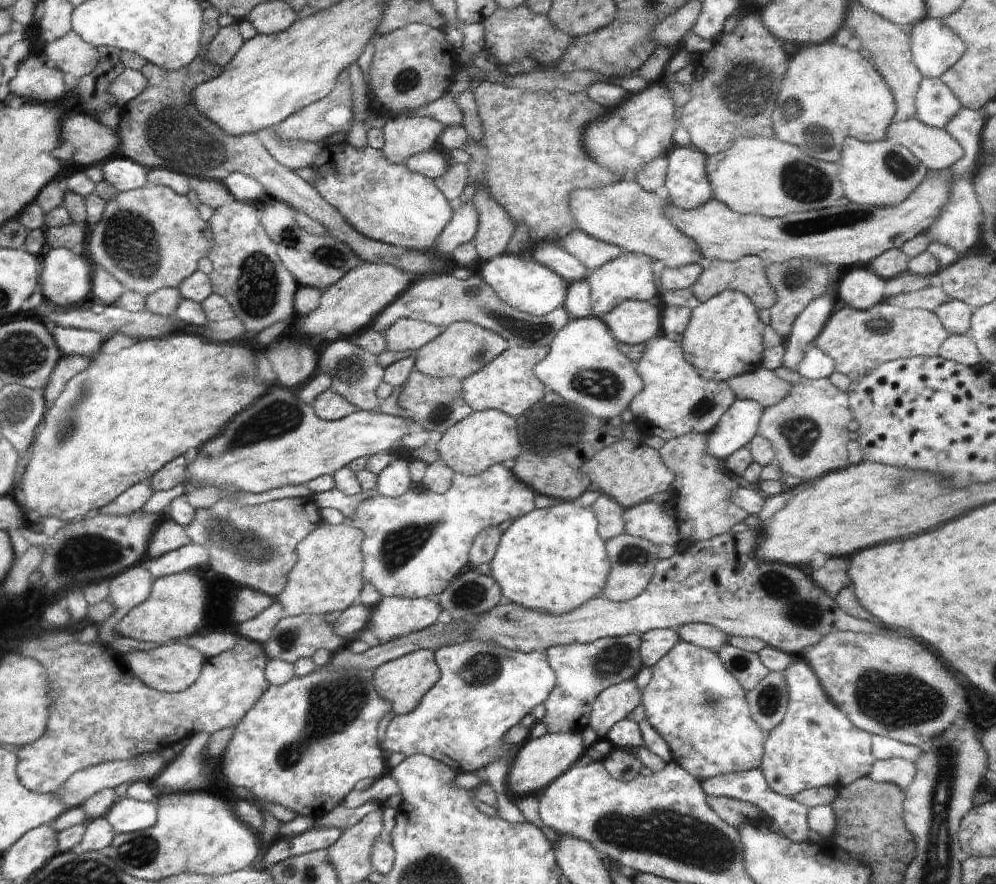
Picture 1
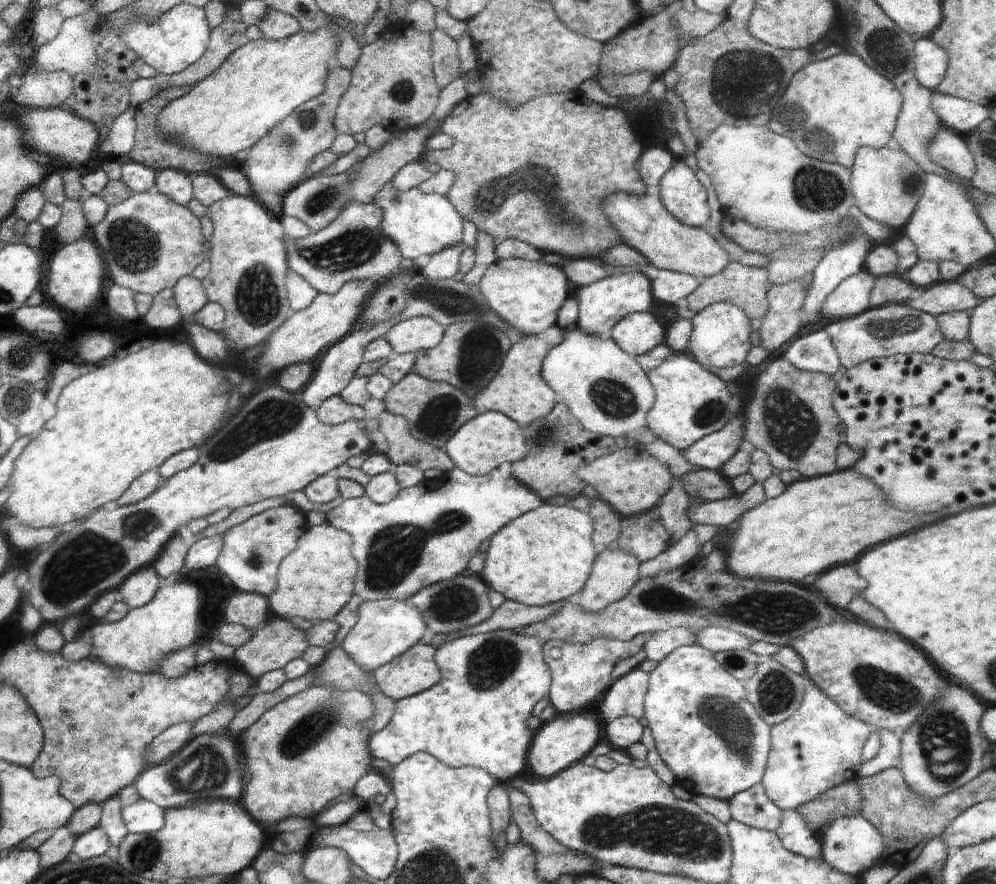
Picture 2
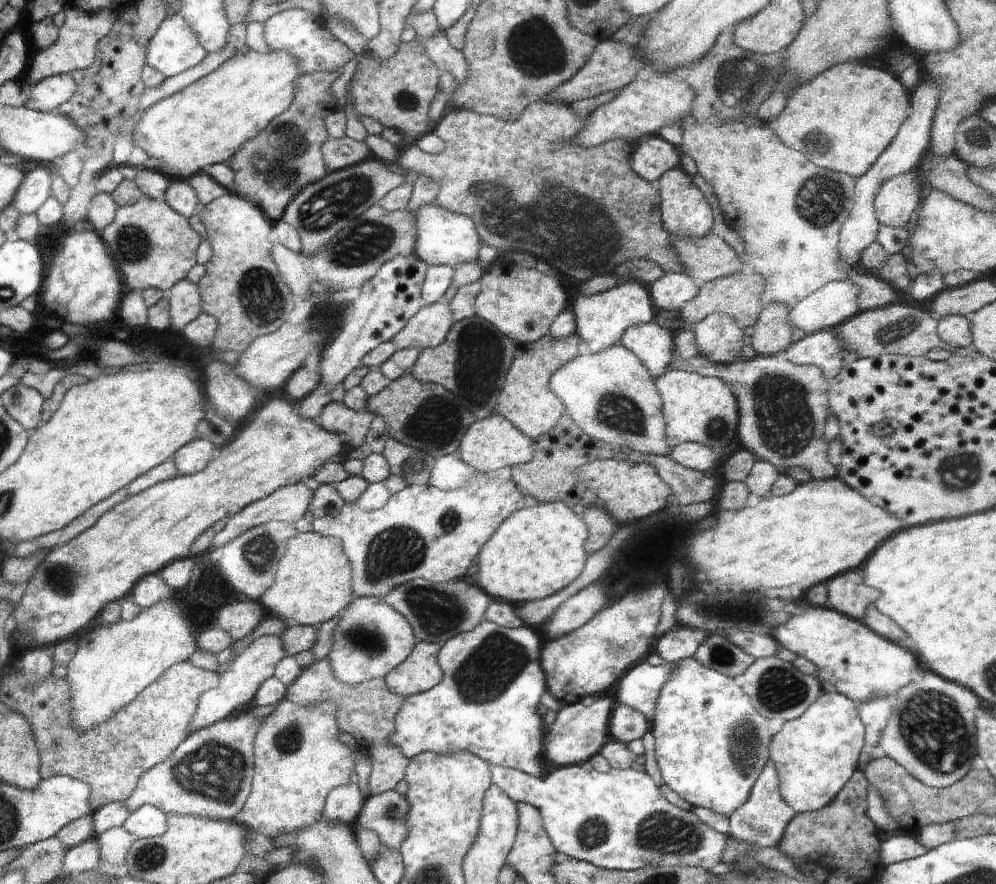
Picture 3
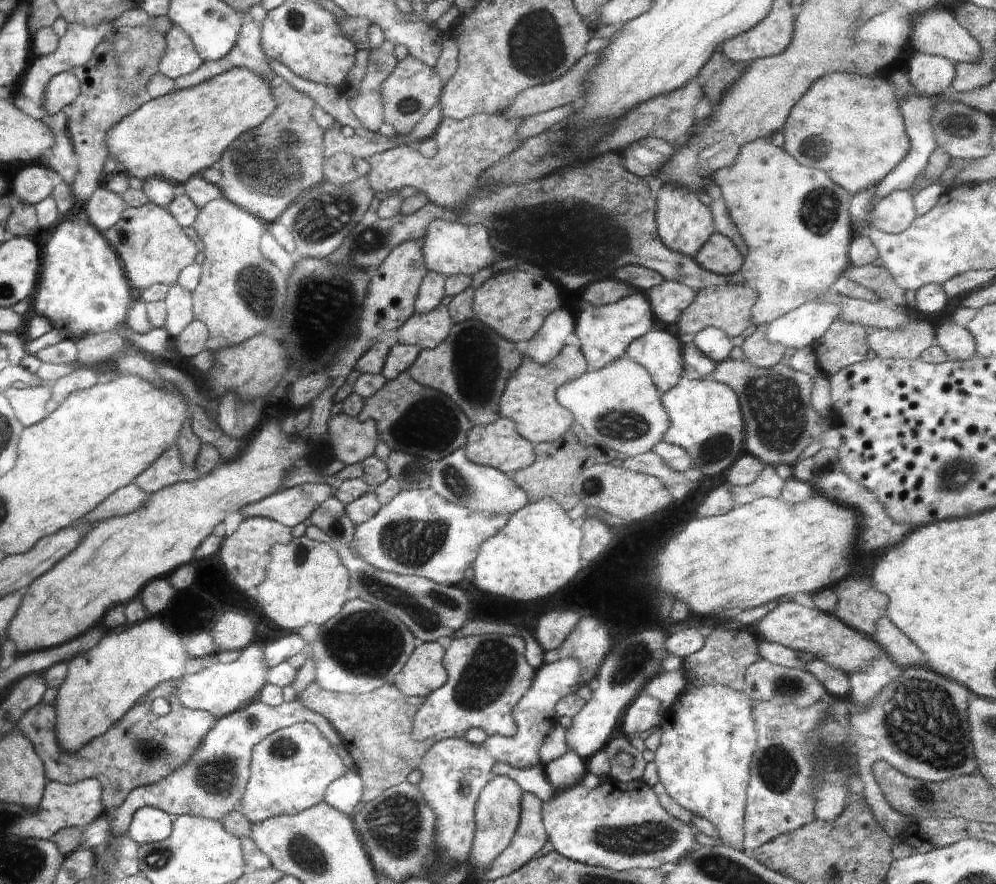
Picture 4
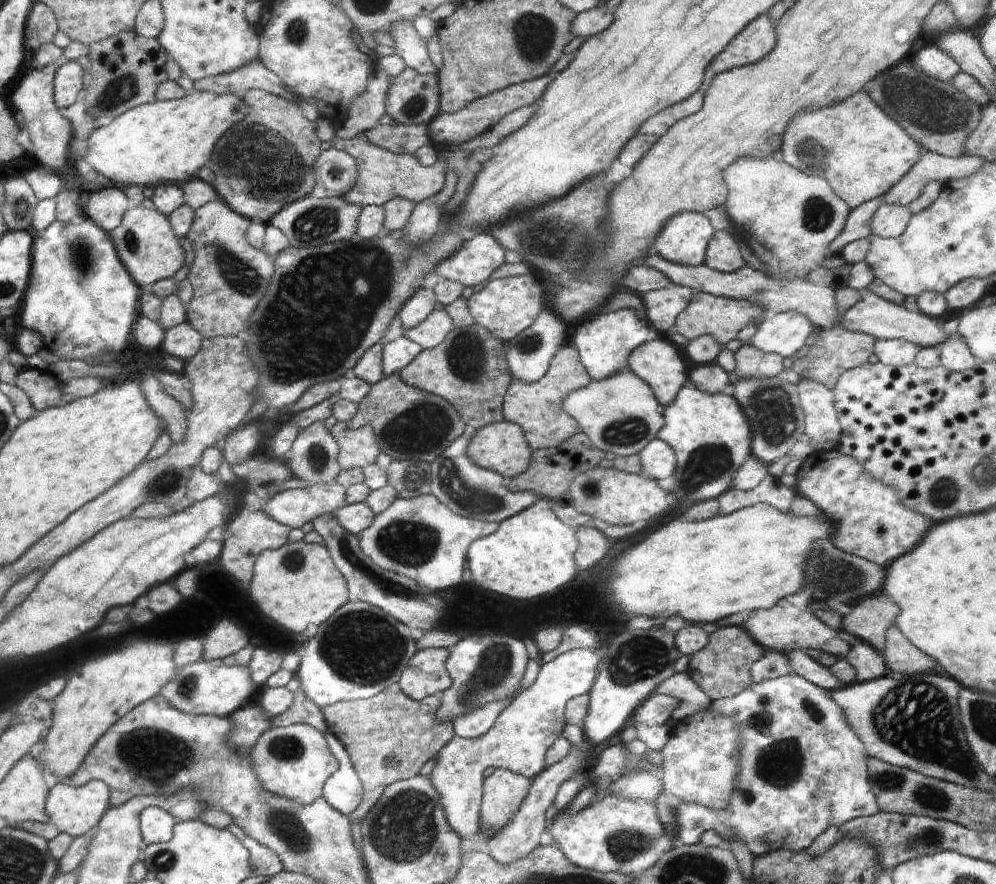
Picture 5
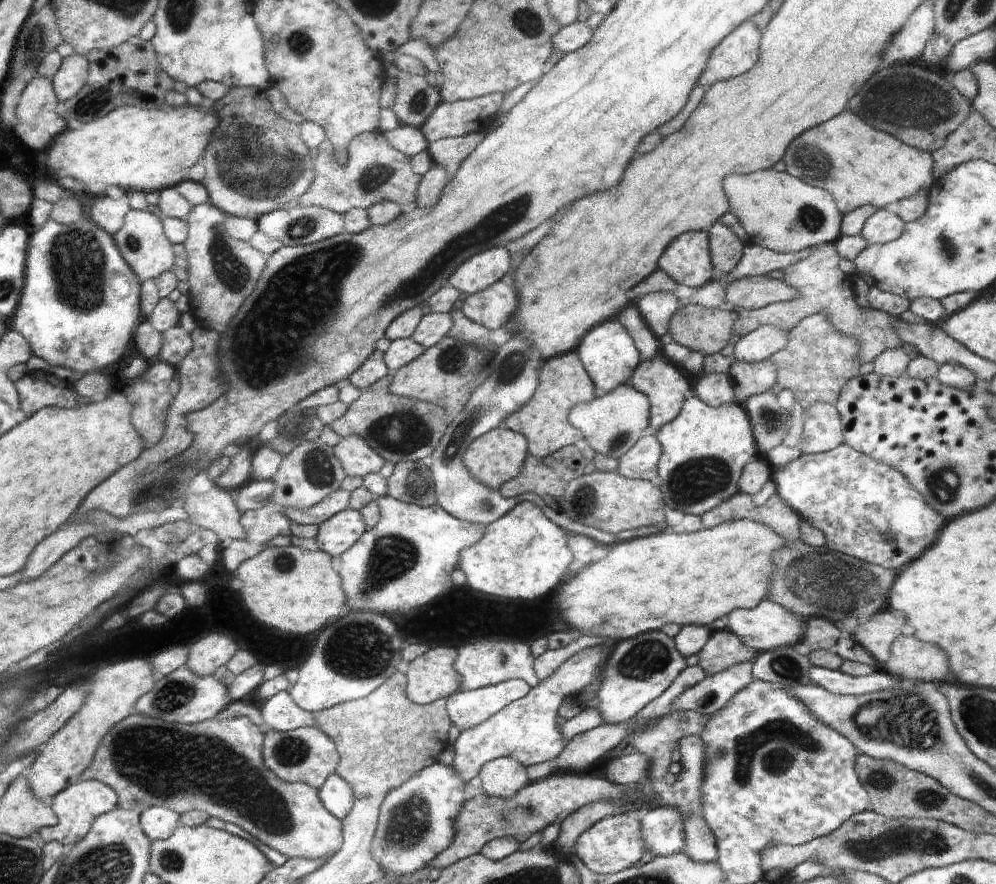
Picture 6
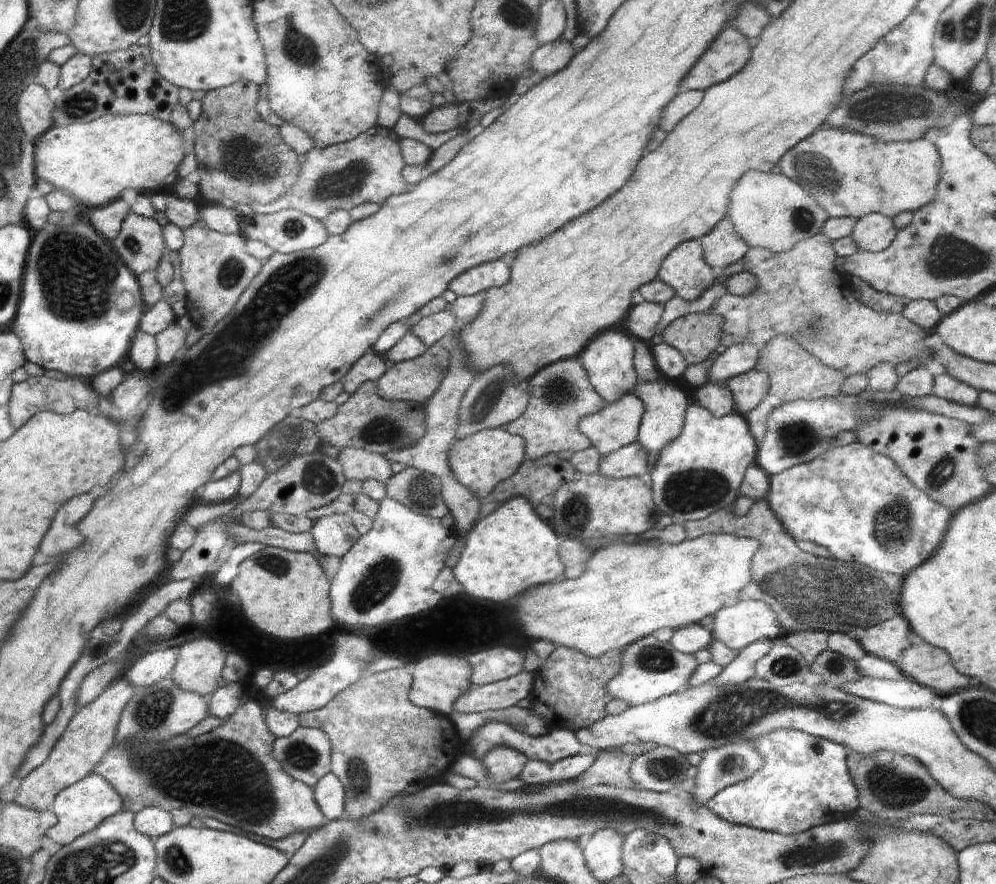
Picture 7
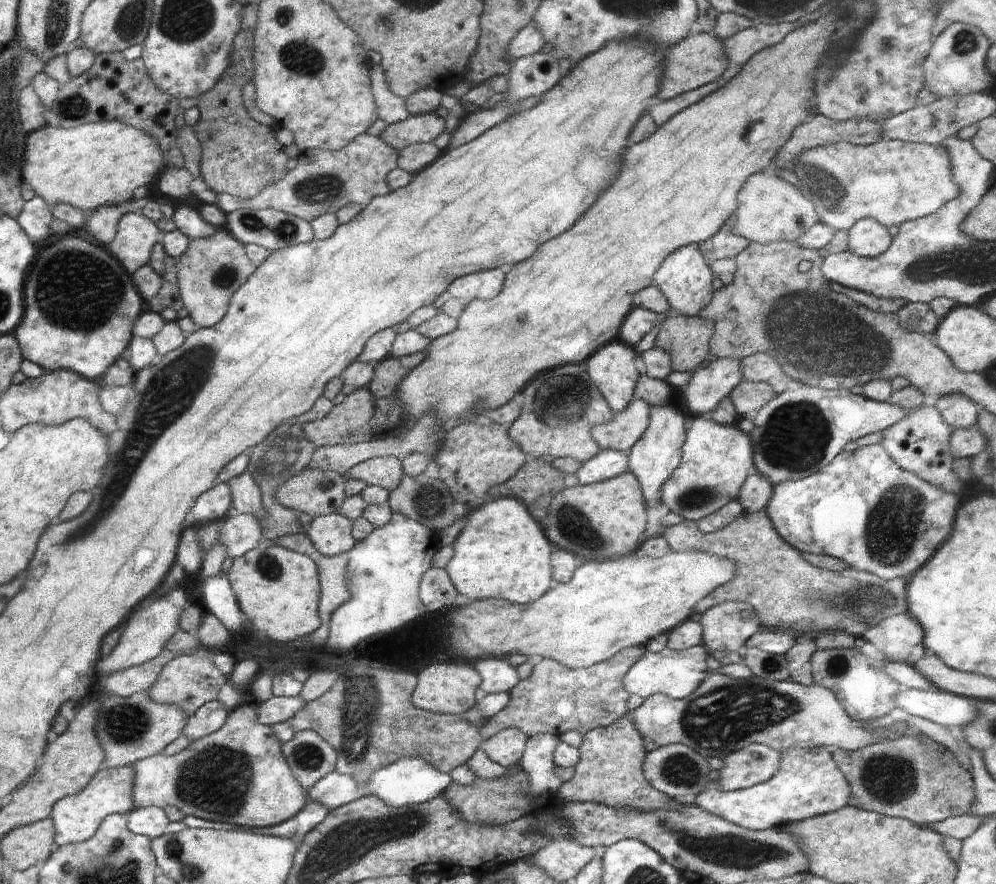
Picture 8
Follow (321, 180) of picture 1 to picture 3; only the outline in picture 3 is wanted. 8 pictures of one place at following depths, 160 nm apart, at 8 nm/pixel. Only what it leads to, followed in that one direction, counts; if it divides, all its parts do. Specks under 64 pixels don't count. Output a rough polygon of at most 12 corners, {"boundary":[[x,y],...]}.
{"boundary":[[558,101],[448,108],[414,256],[484,245],[578,282],[634,257],[683,272],[659,189]]}

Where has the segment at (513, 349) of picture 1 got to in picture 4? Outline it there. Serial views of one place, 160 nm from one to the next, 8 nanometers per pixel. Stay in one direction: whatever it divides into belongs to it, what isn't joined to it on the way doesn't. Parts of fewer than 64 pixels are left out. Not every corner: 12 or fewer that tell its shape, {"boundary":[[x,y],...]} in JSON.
{"boundary":[[574,340],[546,364],[526,356],[500,417],[534,446],[560,439],[574,416],[558,386],[586,370]]}

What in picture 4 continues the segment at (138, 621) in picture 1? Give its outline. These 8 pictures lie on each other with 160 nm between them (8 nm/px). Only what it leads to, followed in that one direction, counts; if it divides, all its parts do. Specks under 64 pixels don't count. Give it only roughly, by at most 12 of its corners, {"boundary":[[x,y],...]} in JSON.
{"boundary":[[166,620],[108,629],[54,700],[69,753],[104,735],[188,652]]}

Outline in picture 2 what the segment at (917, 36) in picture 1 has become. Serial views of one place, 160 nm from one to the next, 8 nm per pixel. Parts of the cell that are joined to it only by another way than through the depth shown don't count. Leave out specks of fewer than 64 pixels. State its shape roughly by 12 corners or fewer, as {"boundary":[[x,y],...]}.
{"boundary":[[932,36],[916,38],[916,79],[934,88],[950,54]]}

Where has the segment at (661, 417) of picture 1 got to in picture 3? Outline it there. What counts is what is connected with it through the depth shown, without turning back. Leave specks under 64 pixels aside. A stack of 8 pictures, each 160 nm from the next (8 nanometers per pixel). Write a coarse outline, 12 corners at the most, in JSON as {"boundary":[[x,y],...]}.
{"boundary":[[668,369],[655,379],[668,442],[719,455],[739,406],[718,377]]}

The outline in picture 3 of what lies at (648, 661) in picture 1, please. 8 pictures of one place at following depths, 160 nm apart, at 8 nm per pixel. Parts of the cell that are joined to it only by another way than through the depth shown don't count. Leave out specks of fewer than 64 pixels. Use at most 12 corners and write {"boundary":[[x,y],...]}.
{"boundary":[[677,625],[652,651],[667,663],[693,657],[707,635]]}

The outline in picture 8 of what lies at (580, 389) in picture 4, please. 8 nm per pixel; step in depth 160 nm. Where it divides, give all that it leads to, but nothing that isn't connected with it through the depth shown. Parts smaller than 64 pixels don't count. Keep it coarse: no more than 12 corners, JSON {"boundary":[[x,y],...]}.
{"boundary":[[634,399],[597,427],[601,450],[628,453],[646,434],[650,406]]}

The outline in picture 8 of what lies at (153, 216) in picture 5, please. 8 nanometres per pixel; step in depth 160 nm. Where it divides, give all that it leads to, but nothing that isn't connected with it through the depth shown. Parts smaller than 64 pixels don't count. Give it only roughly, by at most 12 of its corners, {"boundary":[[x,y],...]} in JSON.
{"boundary":[[141,213],[116,224],[109,245],[132,275],[152,259],[156,224]]}

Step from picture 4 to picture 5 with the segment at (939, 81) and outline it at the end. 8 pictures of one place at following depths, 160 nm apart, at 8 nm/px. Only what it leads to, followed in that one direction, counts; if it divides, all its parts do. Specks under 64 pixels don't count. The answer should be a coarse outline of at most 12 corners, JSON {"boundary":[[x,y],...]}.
{"boundary":[[926,44],[912,61],[922,72],[953,81],[961,72],[950,52]]}

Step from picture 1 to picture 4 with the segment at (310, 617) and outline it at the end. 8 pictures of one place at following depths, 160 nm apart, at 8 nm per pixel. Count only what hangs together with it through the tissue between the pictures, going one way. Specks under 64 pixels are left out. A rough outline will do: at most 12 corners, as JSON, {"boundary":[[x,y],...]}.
{"boundary":[[263,642],[232,662],[187,674],[187,707],[218,719],[259,699],[268,682]]}

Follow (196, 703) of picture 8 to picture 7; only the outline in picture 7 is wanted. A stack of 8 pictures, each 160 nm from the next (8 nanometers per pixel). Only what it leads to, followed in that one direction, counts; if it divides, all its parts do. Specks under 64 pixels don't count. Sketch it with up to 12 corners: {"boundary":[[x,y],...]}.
{"boundary":[[210,638],[179,648],[170,680],[212,696],[226,652]]}

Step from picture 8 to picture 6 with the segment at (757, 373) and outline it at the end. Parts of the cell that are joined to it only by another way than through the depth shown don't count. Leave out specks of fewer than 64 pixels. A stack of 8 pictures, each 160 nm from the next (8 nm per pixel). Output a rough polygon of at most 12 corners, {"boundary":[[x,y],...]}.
{"boundary":[[826,313],[790,329],[776,382],[806,410],[835,405],[861,344]]}

